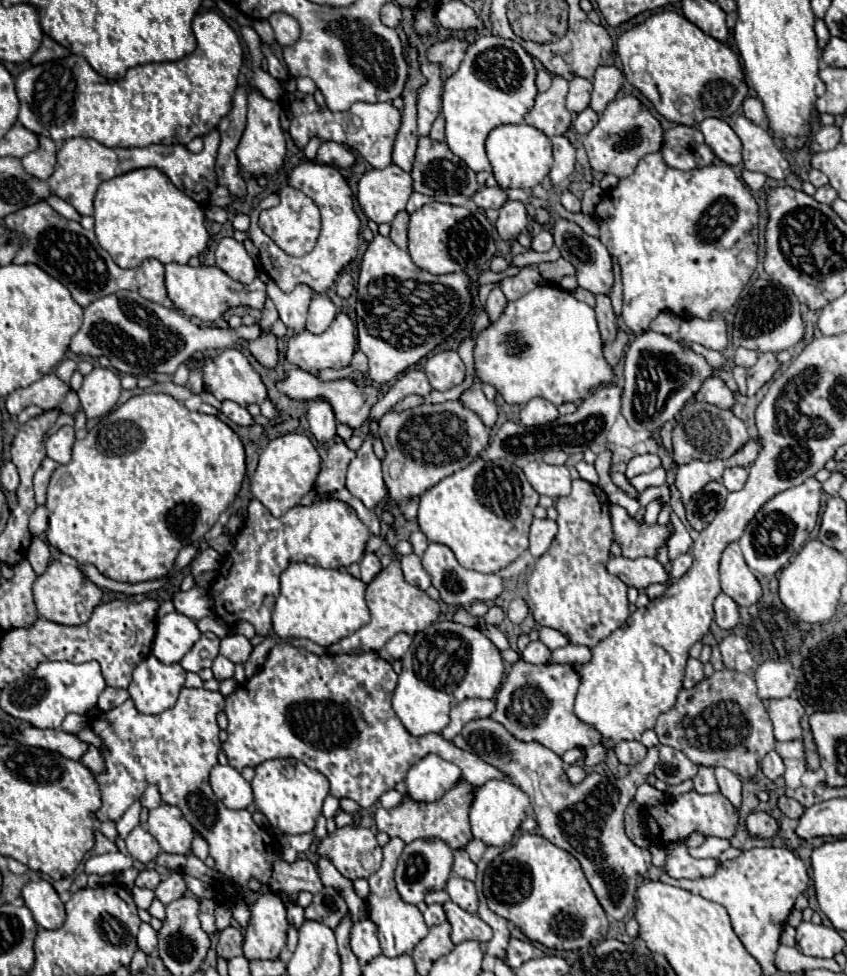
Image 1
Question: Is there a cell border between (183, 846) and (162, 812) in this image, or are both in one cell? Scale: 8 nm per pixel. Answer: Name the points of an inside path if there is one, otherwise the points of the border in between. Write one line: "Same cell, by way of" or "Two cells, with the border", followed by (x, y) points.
Same cell, by way of (180, 847), (178, 838)

